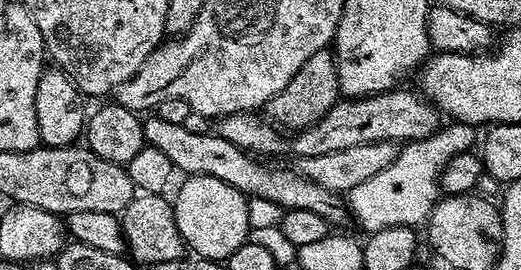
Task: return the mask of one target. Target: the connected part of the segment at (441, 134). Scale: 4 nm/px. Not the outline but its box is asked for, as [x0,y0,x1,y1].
[346,122,473,234]

